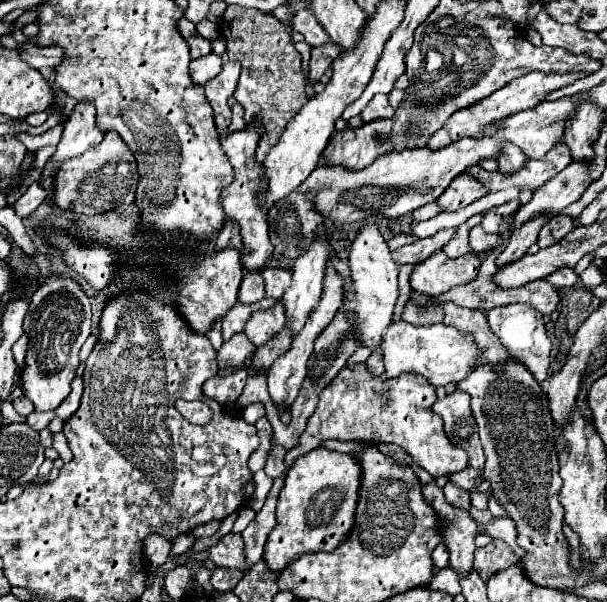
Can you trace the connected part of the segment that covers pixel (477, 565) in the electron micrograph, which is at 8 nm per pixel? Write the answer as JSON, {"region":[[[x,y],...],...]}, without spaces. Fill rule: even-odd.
{"region":[[[492,539],[490,545],[476,549],[474,553],[474,569],[480,573],[480,577],[484,577],[484,581],[488,581],[490,575],[504,571],[512,565],[514,565],[514,553],[500,539]]]}

